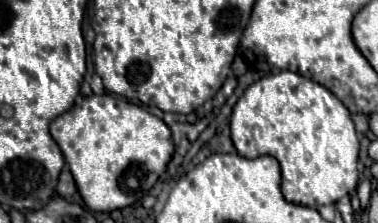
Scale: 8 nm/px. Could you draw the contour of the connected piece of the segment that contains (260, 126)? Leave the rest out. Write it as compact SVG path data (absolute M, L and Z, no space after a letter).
M279 71L249 85L233 107L231 139L241 157L271 155L279 161L283 175L281 191L283 197L291 203L299 203L307 207L327 205L339 201L343 195L351 193L357 187L359 139L355 133L355 125L351 121L351 113L329 89L299 73Z

